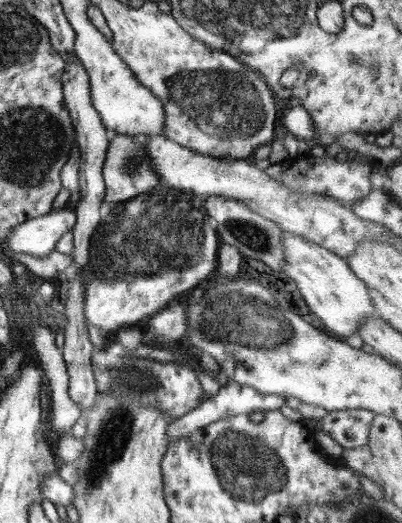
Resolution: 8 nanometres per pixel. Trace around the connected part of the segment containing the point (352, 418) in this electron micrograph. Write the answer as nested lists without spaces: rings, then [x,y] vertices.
[[[366,409],[328,411],[320,421],[324,432],[343,448],[360,448],[369,443],[374,413]]]

